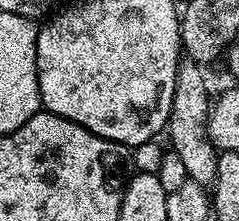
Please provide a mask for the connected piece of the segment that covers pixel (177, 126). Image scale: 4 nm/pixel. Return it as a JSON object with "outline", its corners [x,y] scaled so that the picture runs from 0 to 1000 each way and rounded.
{"outline":[[[766,267],[749,281],[741,376],[724,394],[724,484],[707,502],[707,538],[690,588],[690,620],[715,633],[711,688],[745,701],[774,733],[787,805],[854,846],[900,833],[916,692],[874,611],[874,520],[891,471],[891,421],[866,407],[866,348],[854,299],[820,276]]]}

